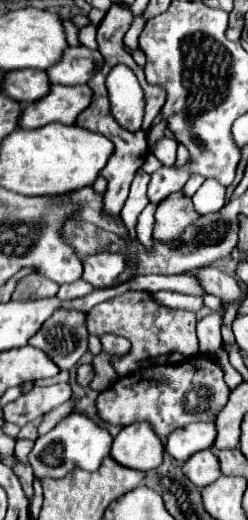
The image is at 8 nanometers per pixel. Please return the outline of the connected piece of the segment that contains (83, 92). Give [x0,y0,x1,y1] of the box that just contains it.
[19,84,93,130]

